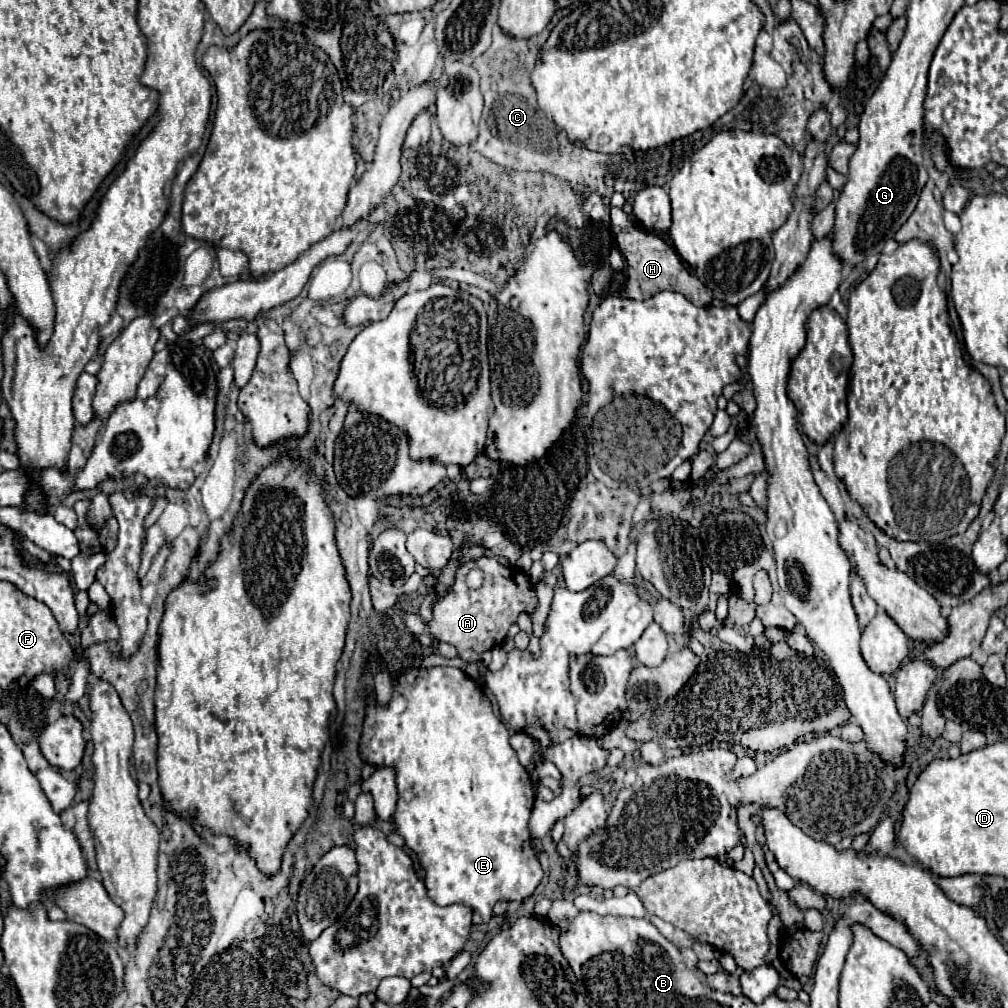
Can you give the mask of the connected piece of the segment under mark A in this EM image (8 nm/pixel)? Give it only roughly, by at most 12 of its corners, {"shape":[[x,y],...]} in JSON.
{"shape":[[491,557],[479,589],[461,565],[429,631],[477,663],[539,599],[525,573]]}

